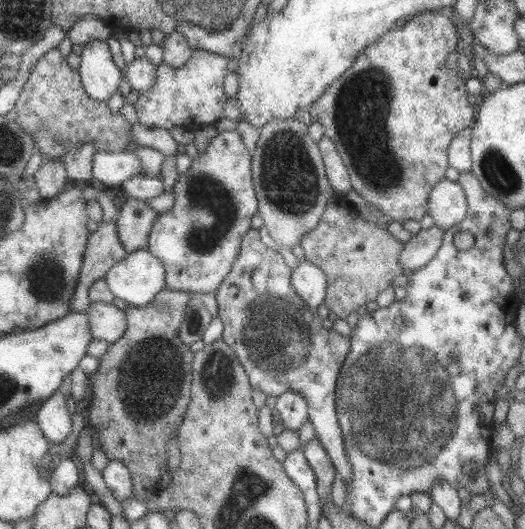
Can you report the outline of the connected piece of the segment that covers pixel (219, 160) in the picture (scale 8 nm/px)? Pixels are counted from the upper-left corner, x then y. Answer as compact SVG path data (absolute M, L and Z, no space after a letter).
M237 130L220 131L207 147L205 154L199 154L188 173L181 175L176 185L176 202L173 209L161 213L154 225L150 252L155 253L166 266L167 287L174 291L196 293L217 292L224 280L231 275L244 239L252 229L252 219L259 213L259 193L255 186L254 153L242 141Z

